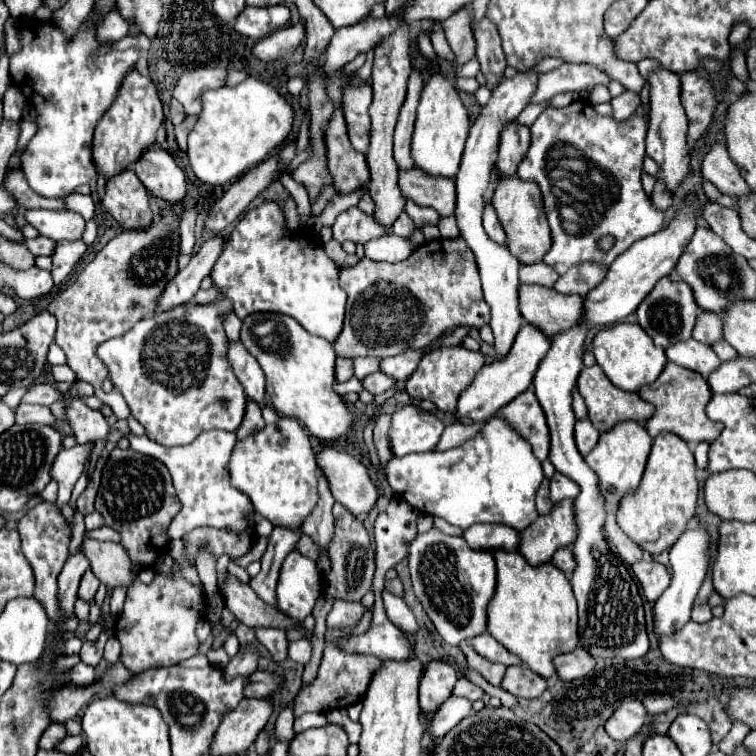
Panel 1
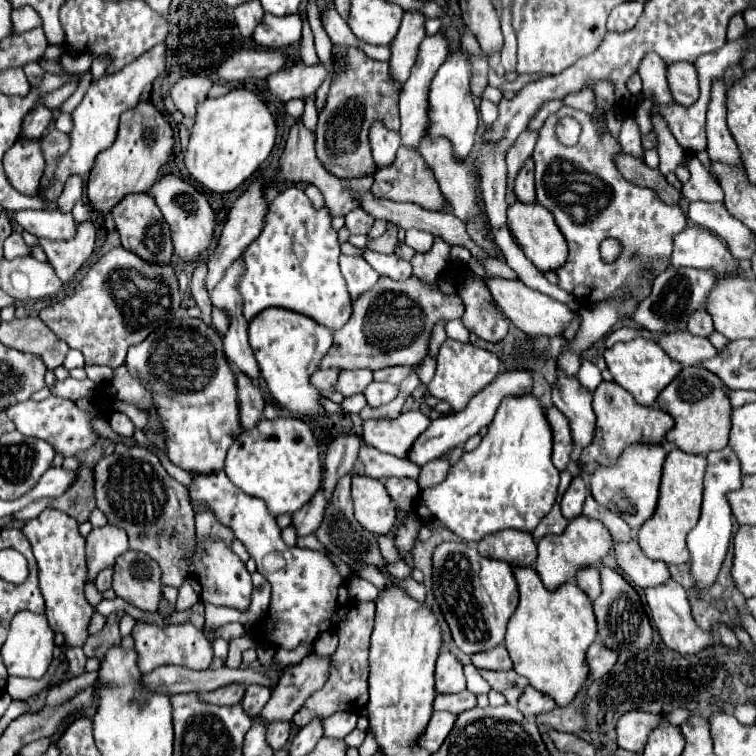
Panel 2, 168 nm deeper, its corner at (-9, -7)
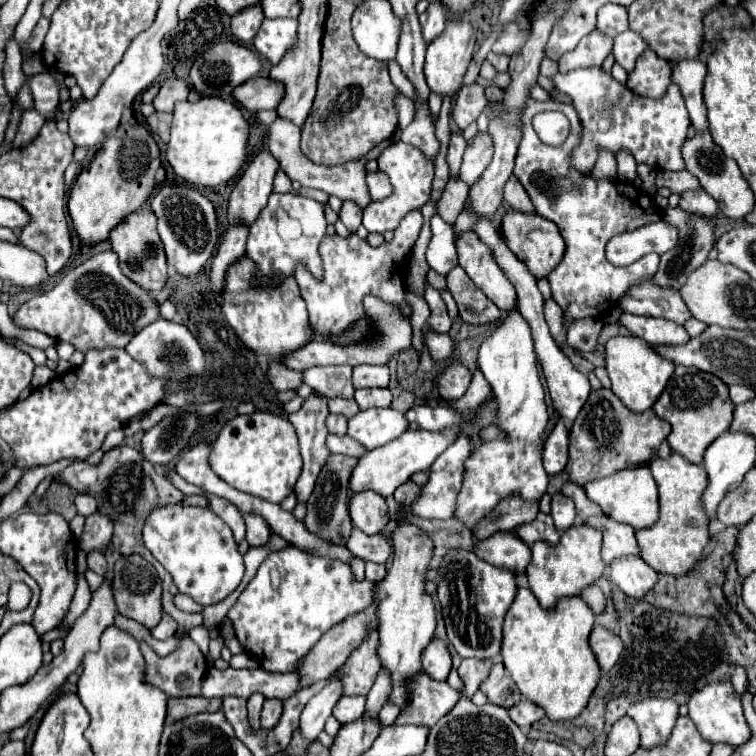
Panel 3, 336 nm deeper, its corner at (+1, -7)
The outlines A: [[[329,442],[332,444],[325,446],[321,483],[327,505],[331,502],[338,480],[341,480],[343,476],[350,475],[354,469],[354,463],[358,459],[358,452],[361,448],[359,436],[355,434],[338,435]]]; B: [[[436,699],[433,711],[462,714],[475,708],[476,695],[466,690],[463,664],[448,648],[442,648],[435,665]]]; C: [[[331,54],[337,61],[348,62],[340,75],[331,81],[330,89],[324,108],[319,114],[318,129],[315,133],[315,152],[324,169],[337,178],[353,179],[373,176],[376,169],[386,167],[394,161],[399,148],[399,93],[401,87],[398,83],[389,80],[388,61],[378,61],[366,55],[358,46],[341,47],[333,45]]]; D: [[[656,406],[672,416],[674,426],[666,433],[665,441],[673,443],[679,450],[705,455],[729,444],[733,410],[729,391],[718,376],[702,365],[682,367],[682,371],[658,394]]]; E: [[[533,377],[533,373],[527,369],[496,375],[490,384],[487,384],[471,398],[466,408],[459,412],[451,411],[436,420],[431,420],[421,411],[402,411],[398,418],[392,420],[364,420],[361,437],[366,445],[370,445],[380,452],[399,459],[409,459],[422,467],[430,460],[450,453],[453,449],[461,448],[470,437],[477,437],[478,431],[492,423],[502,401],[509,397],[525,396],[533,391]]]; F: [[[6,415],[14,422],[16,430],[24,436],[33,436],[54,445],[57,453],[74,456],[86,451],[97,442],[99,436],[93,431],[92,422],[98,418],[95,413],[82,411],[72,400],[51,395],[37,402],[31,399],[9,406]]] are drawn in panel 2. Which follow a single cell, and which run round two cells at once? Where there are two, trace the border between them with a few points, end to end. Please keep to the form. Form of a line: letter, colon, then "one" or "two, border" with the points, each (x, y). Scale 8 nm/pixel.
A: one
B: two, border (465, 689), (454, 693), (437, 694)
C: two, border (396, 131), (380, 118), (369, 126), (369, 148), (378, 167)
D: one
E: two, border (431, 420), (427, 428), (416, 439), (408, 453), (408, 458)
F: one

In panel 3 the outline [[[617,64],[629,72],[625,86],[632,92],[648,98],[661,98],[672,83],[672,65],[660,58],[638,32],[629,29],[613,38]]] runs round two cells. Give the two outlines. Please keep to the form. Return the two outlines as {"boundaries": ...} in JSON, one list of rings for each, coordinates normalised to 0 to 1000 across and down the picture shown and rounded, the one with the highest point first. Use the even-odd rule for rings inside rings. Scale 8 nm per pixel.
{"boundaries":[[[[832,38],[811,50],[808,71],[812,73],[815,83],[833,97],[840,87],[843,77],[857,63],[857,57],[851,52],[851,48]]],[[[860,62],[843,77],[827,114],[836,122],[857,130],[874,130],[889,110],[889,86],[873,77]]]]}

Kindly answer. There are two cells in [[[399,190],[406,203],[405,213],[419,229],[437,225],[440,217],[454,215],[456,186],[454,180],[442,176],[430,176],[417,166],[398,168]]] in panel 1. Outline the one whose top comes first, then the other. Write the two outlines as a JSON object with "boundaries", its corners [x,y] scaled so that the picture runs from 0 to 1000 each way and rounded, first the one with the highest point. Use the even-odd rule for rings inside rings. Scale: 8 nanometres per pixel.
{"boundaries":[[[[552,220],[526,222],[528,251],[536,265],[557,274],[569,274],[582,287],[601,284],[603,246],[601,238],[585,233],[569,233]]],[[[537,265],[534,279],[546,290],[546,295],[549,295],[554,303],[560,303],[560,300],[565,298],[577,299],[582,288],[581,283],[573,276],[569,276],[569,274],[557,274],[544,265]]]]}

